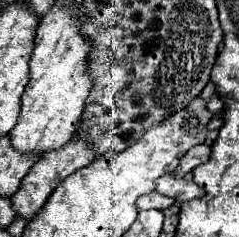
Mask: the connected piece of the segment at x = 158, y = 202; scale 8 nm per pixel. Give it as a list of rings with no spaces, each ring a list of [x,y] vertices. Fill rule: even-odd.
[[[151,191],[151,193],[147,193],[147,195],[141,195],[139,199],[137,199],[137,209],[139,211],[145,211],[145,209],[167,209],[167,207],[171,207],[175,201],[171,199],[171,197],[163,197],[163,195],[159,195],[157,191]]]

